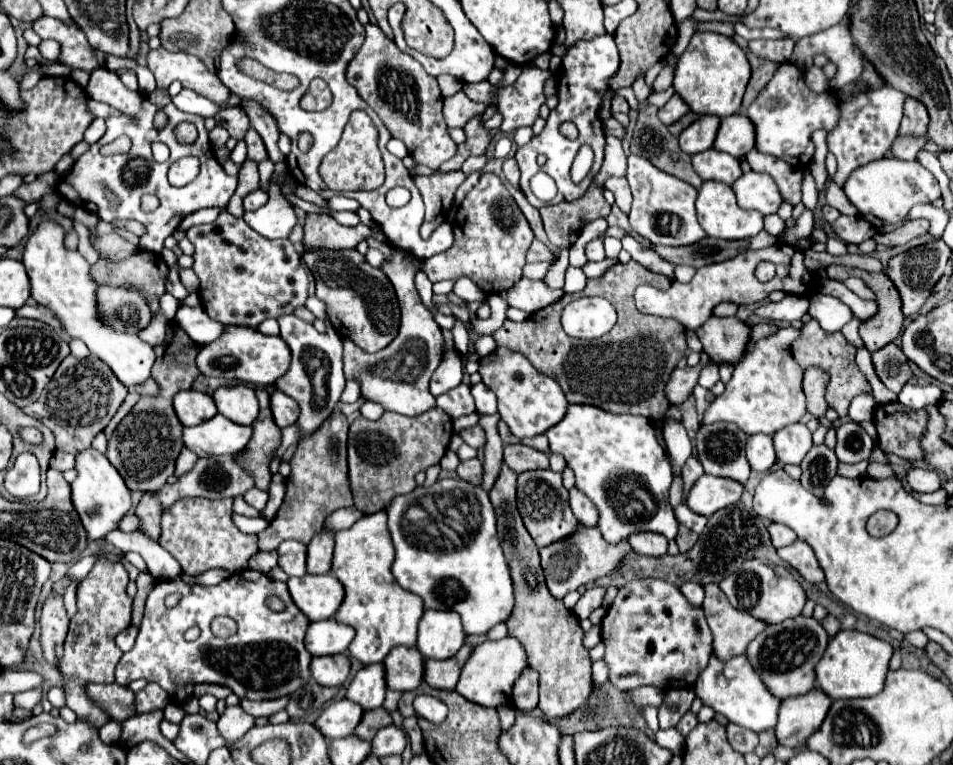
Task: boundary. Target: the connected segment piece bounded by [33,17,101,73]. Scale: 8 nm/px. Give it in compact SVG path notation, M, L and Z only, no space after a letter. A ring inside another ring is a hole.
M41 17L41 21L33 23L33 31L41 39L55 39L61 47L57 63L69 67L71 71L81 69L93 73L99 65L93 47L89 45L83 29L77 23L65 23L55 17Z

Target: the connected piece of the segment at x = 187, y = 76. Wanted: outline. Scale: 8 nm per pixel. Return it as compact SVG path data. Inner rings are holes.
M159 47L147 55L147 65L157 79L157 89L167 89L173 81L179 79L183 87L193 89L221 107L229 101L229 89L225 89L219 77L205 69L201 59L193 55L169 53L167 49Z

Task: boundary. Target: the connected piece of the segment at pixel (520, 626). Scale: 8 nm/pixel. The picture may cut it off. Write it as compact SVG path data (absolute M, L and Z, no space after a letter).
M501 467L493 489L489 491L495 513L501 545L511 569L515 587L515 609L507 619L509 635L519 639L529 655L529 665L539 673L539 709L545 717L565 717L581 707L591 689L591 659L589 651L583 647L583 629L573 611L569 611L563 601L551 597L545 577L539 565L539 547L527 533L521 515L515 505L517 473Z

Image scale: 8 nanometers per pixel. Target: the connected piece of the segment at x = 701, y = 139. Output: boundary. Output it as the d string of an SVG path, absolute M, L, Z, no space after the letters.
M703 115L695 123L691 123L681 135L679 135L679 145L681 151L695 155L699 151L707 151L713 147L717 129L719 129L721 119L717 115Z

